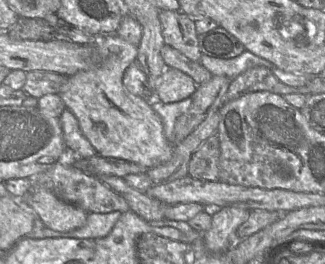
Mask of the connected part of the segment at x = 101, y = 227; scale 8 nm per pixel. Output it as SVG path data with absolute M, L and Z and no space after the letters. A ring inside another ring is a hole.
M114 211L110 213L88 213L84 226L69 232L57 232L47 227L41 230L33 230L27 237L42 238L71 238L71 239L97 239L110 234L115 223L122 213Z

